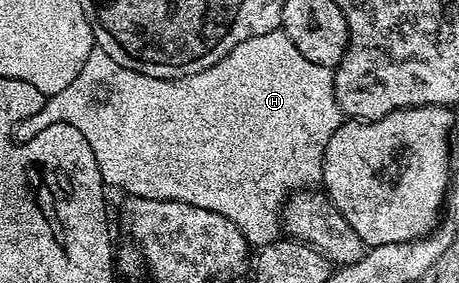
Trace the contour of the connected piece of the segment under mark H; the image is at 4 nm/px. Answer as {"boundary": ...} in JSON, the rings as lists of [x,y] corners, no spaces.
{"boundary":[[[279,30],[260,34],[240,42],[220,62],[208,66],[208,70],[200,70],[196,74],[181,76],[175,80],[164,78],[152,78],[140,74],[136,70],[128,70],[128,66],[120,66],[120,62],[112,62],[108,54],[100,47],[95,48],[88,54],[84,66],[80,66],[80,74],[72,78],[72,83],[64,86],[60,94],[48,96],[43,99],[42,109],[32,117],[34,132],[44,130],[53,124],[67,124],[76,126],[84,138],[88,138],[88,146],[92,146],[92,154],[96,154],[96,166],[100,166],[103,185],[111,189],[119,188],[126,192],[127,197],[139,196],[140,198],[152,198],[153,200],[175,200],[176,202],[188,202],[192,206],[200,206],[204,210],[216,210],[216,214],[224,214],[244,234],[246,243],[255,249],[262,248],[265,244],[279,239],[280,236],[280,213],[283,204],[290,199],[295,192],[310,190],[322,179],[322,163],[324,162],[324,150],[328,146],[328,138],[343,123],[342,111],[338,108],[336,94],[334,93],[334,73],[324,66],[316,66],[316,62],[308,62],[300,50]]]}

